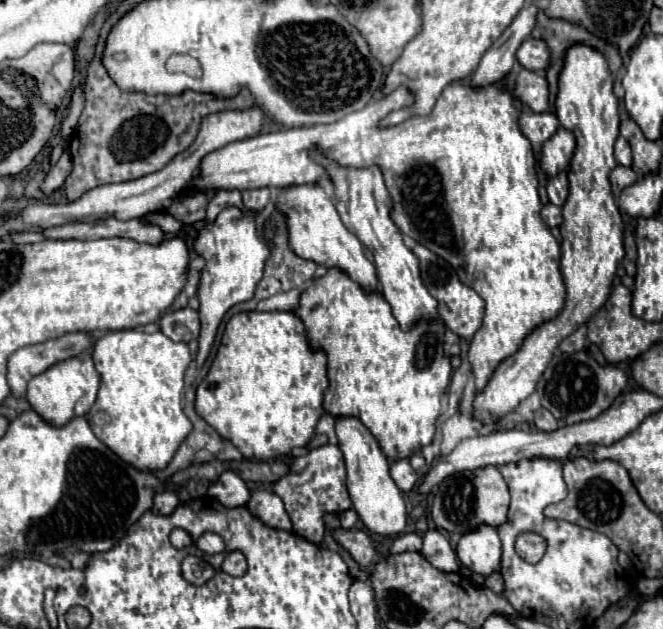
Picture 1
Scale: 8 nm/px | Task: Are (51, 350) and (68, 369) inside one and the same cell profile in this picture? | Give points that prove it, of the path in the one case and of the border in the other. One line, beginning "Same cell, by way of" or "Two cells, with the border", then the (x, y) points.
Two cells, with the border (26, 397), (28, 383), (33, 376), (42, 374), (51, 366), (57, 364), (57, 362), (75, 358), (75, 356), (80, 356), (85, 352), (91, 352)

